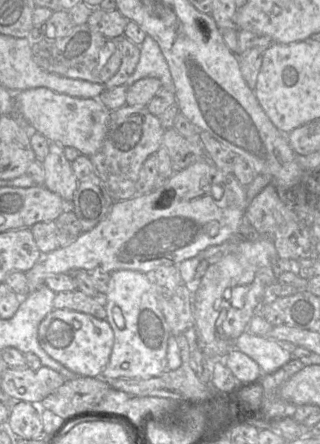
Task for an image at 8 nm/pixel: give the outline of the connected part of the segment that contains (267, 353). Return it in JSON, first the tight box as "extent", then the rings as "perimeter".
{"extent":[236,330,299,374],"perimeter":[[[245,330],[236,340],[236,349],[252,358],[261,368],[262,374],[269,374],[290,360],[299,359],[284,350],[277,341]]]}

